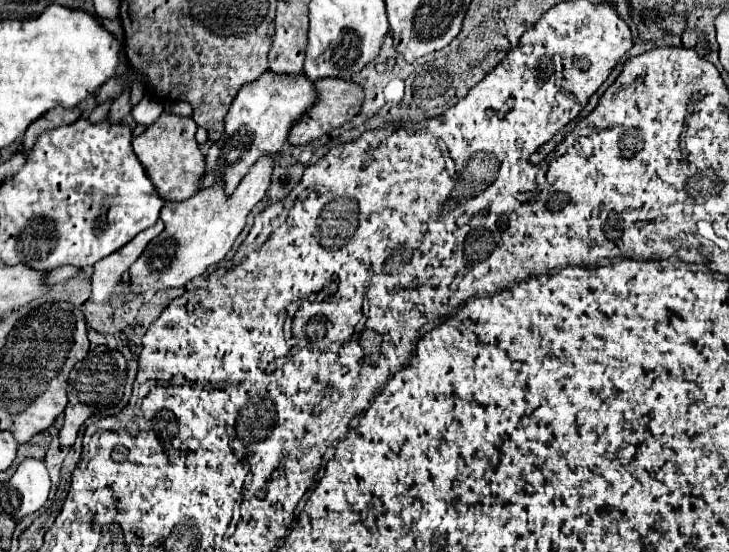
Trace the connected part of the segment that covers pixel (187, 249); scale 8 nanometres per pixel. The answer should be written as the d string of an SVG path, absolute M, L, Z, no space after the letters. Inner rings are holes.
M265 155L253 165L253 169L241 179L233 195L225 195L221 183L195 193L193 197L175 203L169 201L161 209L161 219L165 221L165 231L157 235L141 253L141 257L129 269L129 283L143 293L157 293L171 287L183 287L193 277L207 271L207 267L217 265L233 247L233 241L245 227L245 219L251 209L265 197L271 183L271 171L277 165L277 155Z

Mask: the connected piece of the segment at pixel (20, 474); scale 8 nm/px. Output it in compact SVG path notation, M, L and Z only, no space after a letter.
M25 459L1 491L1 507L15 521L39 511L49 497L49 473L43 461Z

